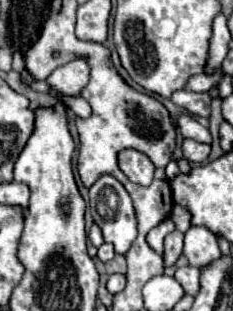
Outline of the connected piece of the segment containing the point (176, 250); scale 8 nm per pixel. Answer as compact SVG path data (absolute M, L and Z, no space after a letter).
M172 231L166 239L164 239L164 267L172 267L176 263L176 259L182 255L182 233L180 231Z

